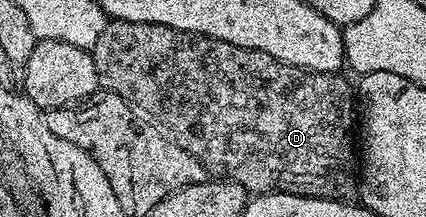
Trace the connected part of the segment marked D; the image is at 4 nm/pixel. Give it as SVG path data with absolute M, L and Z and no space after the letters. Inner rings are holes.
M115 19L106 22L103 33L99 33L99 41L95 41L95 45L91 49L91 54L93 56L93 60L95 61L95 73L97 74L98 84L100 84L104 90L115 93L119 97L123 97L130 103L130 105L136 108L138 112L144 113L150 120L156 121L160 124L160 126L171 136L174 143L177 143L187 153L191 153L191 157L195 157L202 163L202 165L205 166L205 170L210 176L216 177L221 181L228 181L243 185L246 192L256 193L257 195L272 195L274 193L280 193L282 195L305 195L309 199L340 199L342 201L349 201L358 194L359 159L355 154L355 143L353 147L353 127L355 131L355 111L353 115L353 103L355 107L355 91L351 86L351 83L349 87L348 81L343 77L344 74L334 73L332 75L328 75L322 71L308 71L302 67L280 63L279 60L275 57L271 57L267 53L259 53L258 51L252 51L251 49L243 49L239 45L231 45L227 41L219 41L218 39L212 39L206 35L192 35L190 31L171 29L167 25L159 25L158 23L140 23L139 21L123 21L122 19Z

